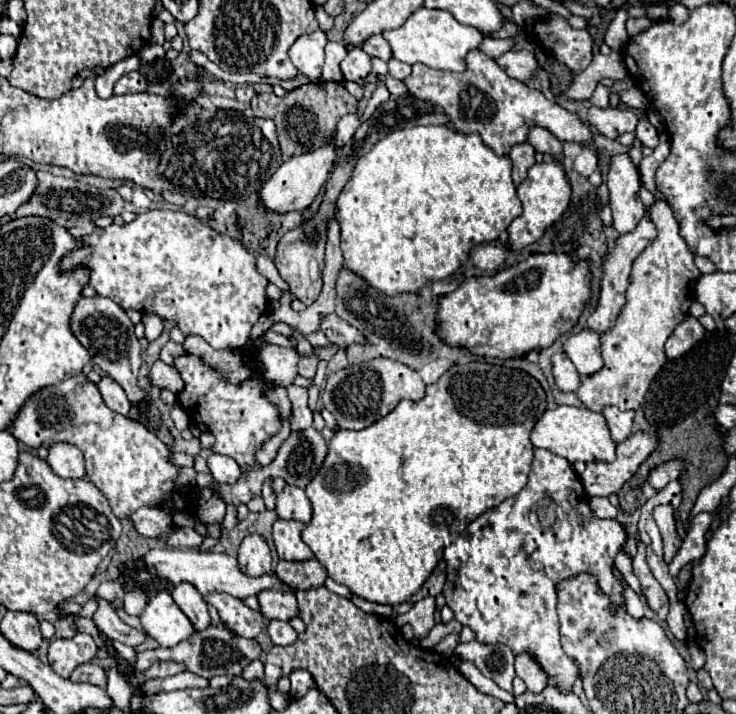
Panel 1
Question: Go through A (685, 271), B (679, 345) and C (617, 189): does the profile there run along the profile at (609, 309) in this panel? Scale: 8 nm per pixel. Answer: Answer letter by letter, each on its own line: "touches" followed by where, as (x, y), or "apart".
A: touches (631, 268)
B: apart
C: touches (636, 225)

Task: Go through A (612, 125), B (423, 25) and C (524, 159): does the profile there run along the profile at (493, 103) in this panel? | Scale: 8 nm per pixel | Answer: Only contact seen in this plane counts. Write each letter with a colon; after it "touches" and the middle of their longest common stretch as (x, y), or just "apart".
A: touches (590, 127)
B: touches (447, 69)
C: touches (515, 146)

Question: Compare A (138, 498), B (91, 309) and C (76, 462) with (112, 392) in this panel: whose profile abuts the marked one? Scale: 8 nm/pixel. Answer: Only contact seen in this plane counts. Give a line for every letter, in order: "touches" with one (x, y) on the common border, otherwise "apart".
A: touches (107, 405)
B: touches (120, 386)
C: apart

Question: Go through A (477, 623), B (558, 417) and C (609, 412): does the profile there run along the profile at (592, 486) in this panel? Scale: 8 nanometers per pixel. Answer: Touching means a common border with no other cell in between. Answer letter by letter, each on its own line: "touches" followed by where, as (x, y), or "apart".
A: touches (583, 487)
B: touches (606, 461)
C: touches (624, 439)

